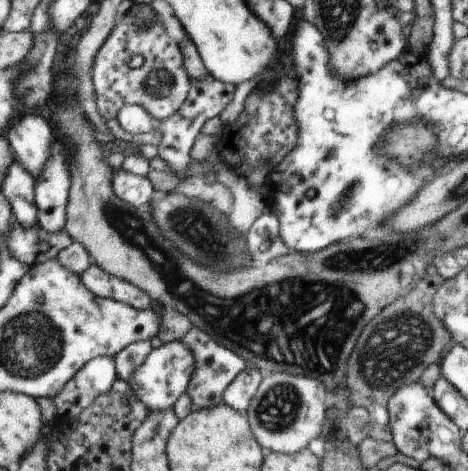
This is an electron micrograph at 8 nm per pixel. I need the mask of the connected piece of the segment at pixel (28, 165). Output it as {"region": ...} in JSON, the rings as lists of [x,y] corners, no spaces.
{"region":[[[29,111],[5,135],[18,162],[35,180],[41,179],[52,160],[55,140],[49,122],[43,116],[33,115]]]}

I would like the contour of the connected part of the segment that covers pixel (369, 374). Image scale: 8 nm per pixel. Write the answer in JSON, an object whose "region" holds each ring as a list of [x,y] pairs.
{"region":[[[435,271],[427,274],[421,278],[420,282],[417,282],[416,286],[413,286],[413,291],[393,302],[393,306],[385,306],[385,310],[381,310],[381,314],[373,316],[373,320],[361,330],[361,334],[357,338],[357,348],[348,361],[348,377],[345,386],[352,392],[351,406],[362,407],[366,411],[370,425],[368,436],[375,441],[392,441],[387,410],[392,395],[407,384],[418,382],[423,370],[430,364],[438,364],[442,360],[441,352],[451,342],[452,336],[444,328],[444,324],[436,318],[432,307],[432,299],[443,283],[444,280]]]}

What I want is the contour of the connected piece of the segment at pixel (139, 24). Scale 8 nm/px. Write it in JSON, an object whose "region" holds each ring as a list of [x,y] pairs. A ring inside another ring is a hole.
{"region":[[[150,4],[137,5],[136,9],[128,15],[122,13],[119,16],[116,28],[96,57],[93,78],[98,110],[110,130],[117,139],[131,142],[138,147],[152,145],[158,148],[164,140],[164,134],[161,131],[155,131],[133,135],[124,130],[118,120],[121,108],[127,103],[141,105],[154,118],[163,122],[180,113],[180,109],[188,101],[192,88],[183,64],[182,46],[179,46],[179,52],[177,52],[177,40],[169,36],[165,22]],[[134,55],[141,55],[144,59],[143,65],[138,69],[126,66],[127,60]]]}

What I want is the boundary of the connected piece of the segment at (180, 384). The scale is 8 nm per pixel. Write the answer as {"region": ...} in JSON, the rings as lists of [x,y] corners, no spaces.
{"region":[[[182,340],[165,343],[147,356],[145,363],[133,374],[128,384],[149,412],[173,409],[177,400],[188,392],[195,366],[196,359]]]}

